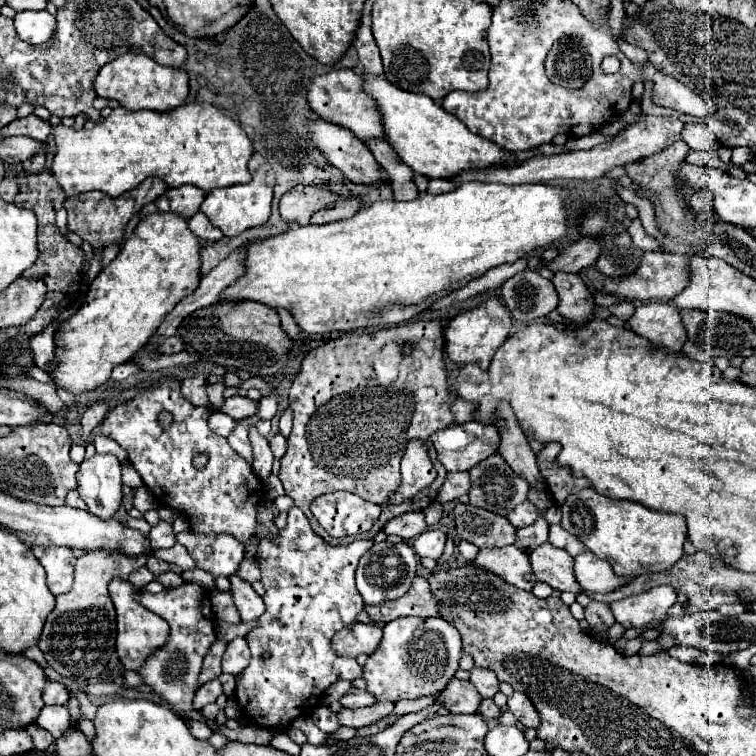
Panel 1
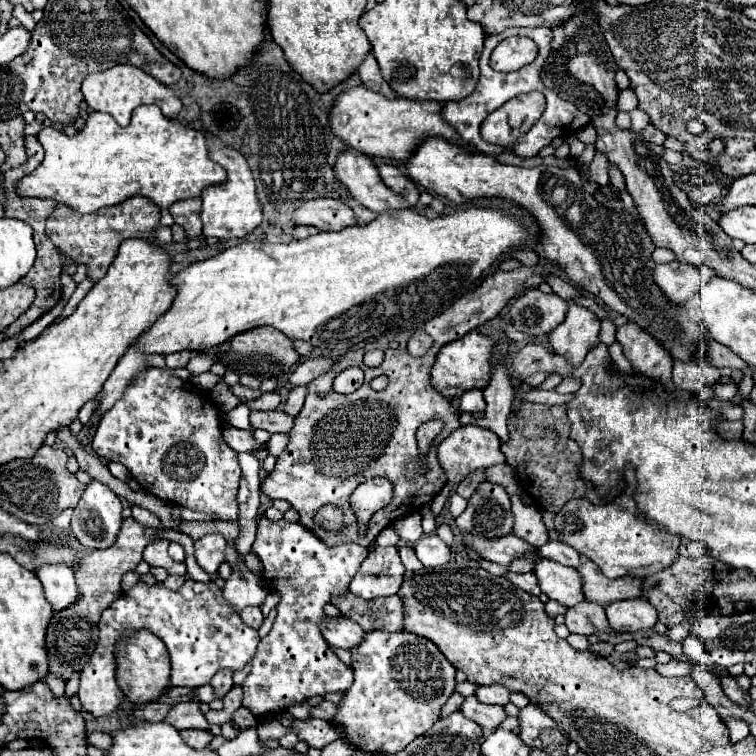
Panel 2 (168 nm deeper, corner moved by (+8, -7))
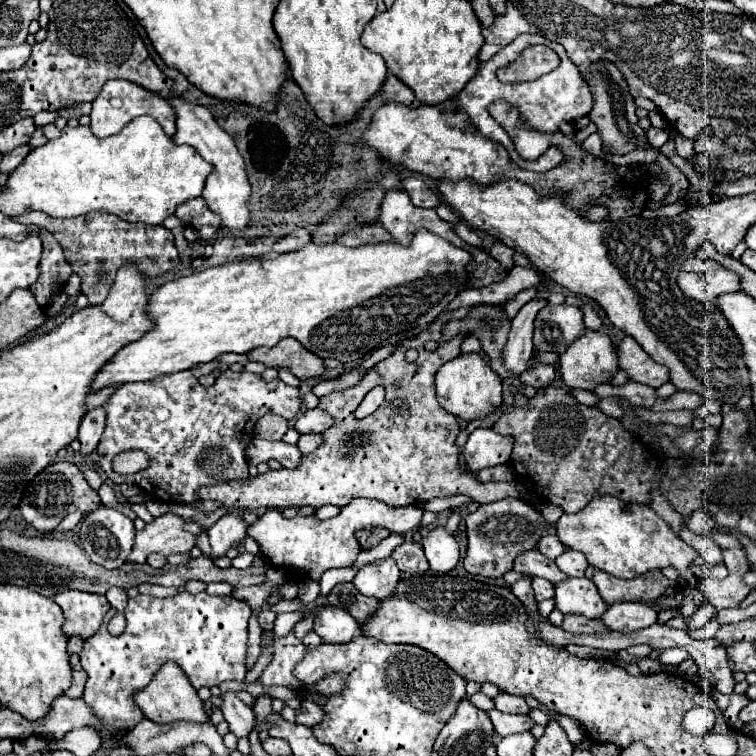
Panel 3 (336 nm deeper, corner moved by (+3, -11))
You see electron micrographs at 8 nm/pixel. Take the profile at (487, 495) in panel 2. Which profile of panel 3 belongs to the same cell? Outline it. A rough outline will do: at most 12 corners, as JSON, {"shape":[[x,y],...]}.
{"shape":[[519,498],[465,518],[469,574],[503,578],[549,524]]}

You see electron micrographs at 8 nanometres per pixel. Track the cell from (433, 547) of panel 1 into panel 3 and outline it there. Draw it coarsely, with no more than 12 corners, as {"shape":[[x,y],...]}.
{"shape":[[439,526],[423,538],[423,550],[435,572],[459,562],[459,544]]}

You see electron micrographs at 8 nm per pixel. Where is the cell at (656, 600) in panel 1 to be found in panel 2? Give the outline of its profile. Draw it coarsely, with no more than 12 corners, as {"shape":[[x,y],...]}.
{"shape":[[640,598],[606,606],[616,632],[654,628],[656,608]]}

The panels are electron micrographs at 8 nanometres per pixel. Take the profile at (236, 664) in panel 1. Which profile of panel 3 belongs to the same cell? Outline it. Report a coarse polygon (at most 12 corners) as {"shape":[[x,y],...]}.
{"shape":[[235,692],[221,694],[223,714],[237,738],[247,738],[255,712]]}

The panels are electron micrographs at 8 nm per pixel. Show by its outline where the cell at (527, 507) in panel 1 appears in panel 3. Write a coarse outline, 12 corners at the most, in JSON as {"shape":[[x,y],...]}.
{"shape":[[543,536],[537,550],[555,560],[565,552],[557,536]]}

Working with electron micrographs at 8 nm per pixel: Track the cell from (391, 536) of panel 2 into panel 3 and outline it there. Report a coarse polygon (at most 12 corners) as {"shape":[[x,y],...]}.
{"shape":[[477,428],[463,456],[469,472],[505,464],[513,438]]}

